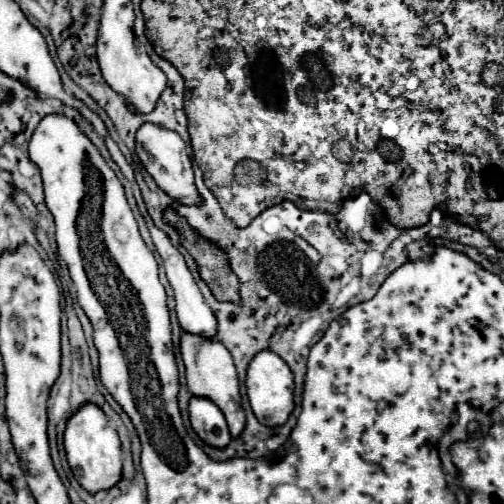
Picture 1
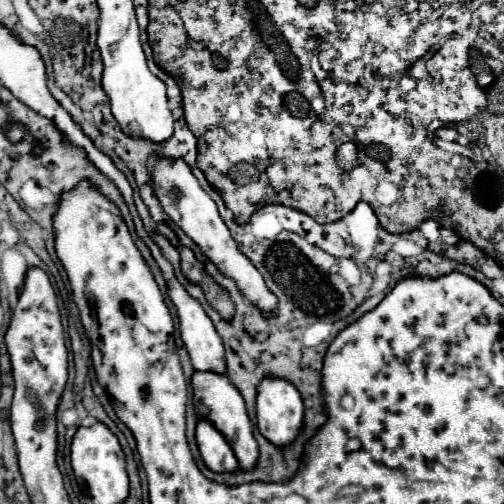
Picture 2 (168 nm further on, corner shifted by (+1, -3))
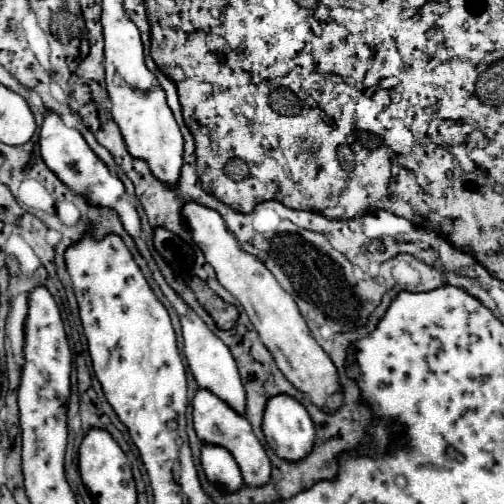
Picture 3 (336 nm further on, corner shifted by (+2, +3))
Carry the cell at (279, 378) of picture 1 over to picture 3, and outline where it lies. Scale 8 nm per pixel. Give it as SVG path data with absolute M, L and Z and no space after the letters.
M279 394L267 402L265 416L263 416L263 434L265 434L267 444L275 450L275 454L289 462L303 460L315 444L315 426L307 410L295 398L285 396L285 394Z

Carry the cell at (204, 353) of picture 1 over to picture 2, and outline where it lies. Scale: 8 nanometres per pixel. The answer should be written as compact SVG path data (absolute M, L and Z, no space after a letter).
M194 372L192 390L194 390L196 414L202 418L208 418L224 434L224 438L232 446L240 466L244 470L250 470L258 458L258 444L252 436L252 422L248 418L248 412L246 412L246 406L244 406L244 400L242 400L242 394L238 392L238 388L234 388L234 384L230 384L230 378L226 374Z

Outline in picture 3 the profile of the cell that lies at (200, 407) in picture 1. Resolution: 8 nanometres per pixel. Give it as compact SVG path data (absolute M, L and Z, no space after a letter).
M203 446L201 450L201 466L209 482L221 486L225 492L233 494L233 490L241 490L243 478L233 456L221 446Z

